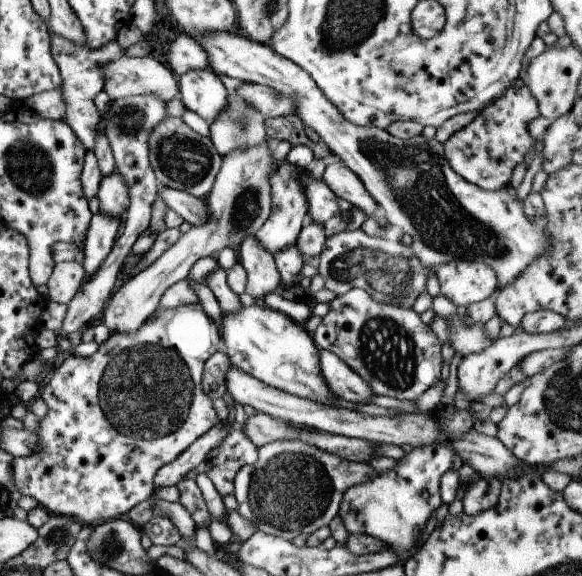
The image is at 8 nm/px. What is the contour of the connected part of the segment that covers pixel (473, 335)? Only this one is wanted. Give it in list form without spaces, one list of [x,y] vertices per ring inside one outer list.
[[[459,309],[451,322],[447,318],[435,314],[429,323],[431,332],[439,338],[442,346],[445,346],[445,344],[453,346],[453,350],[457,354],[460,354],[461,358],[465,358],[469,354],[483,352],[485,348],[493,346],[498,339],[489,338],[485,334],[485,324],[483,322],[473,324],[473,326],[467,326],[463,322],[463,313],[463,310]]]

